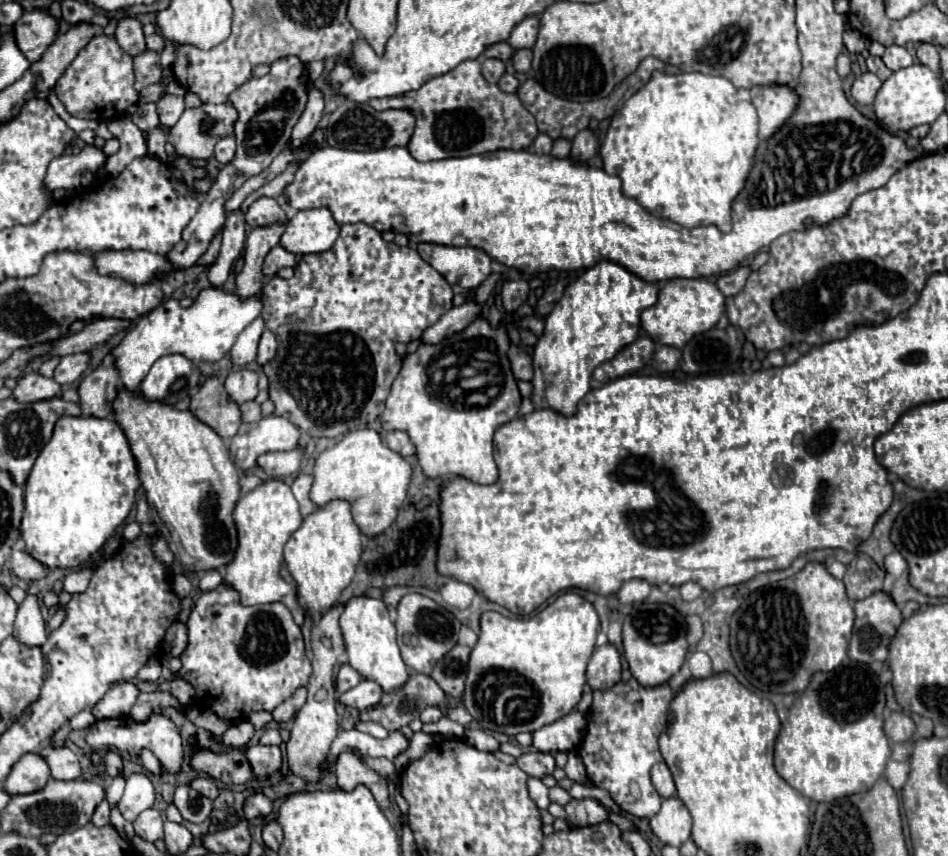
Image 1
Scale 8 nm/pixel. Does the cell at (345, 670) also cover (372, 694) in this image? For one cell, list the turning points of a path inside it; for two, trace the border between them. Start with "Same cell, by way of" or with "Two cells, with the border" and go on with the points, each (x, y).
Two cells, with the border (339, 694), (353, 689), (363, 678)

